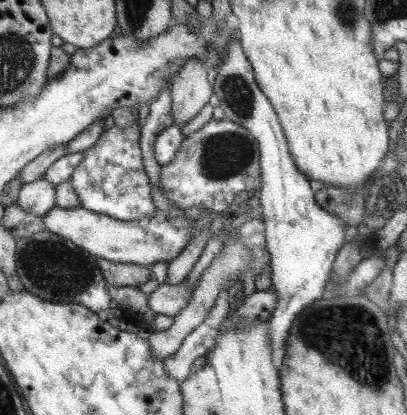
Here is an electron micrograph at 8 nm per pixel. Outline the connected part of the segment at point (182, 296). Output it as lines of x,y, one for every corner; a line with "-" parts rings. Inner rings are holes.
186,281
176,286
168,286
163,283
149,293
148,306
151,307
154,314
175,317
178,311
186,306
192,292
193,288
188,288

